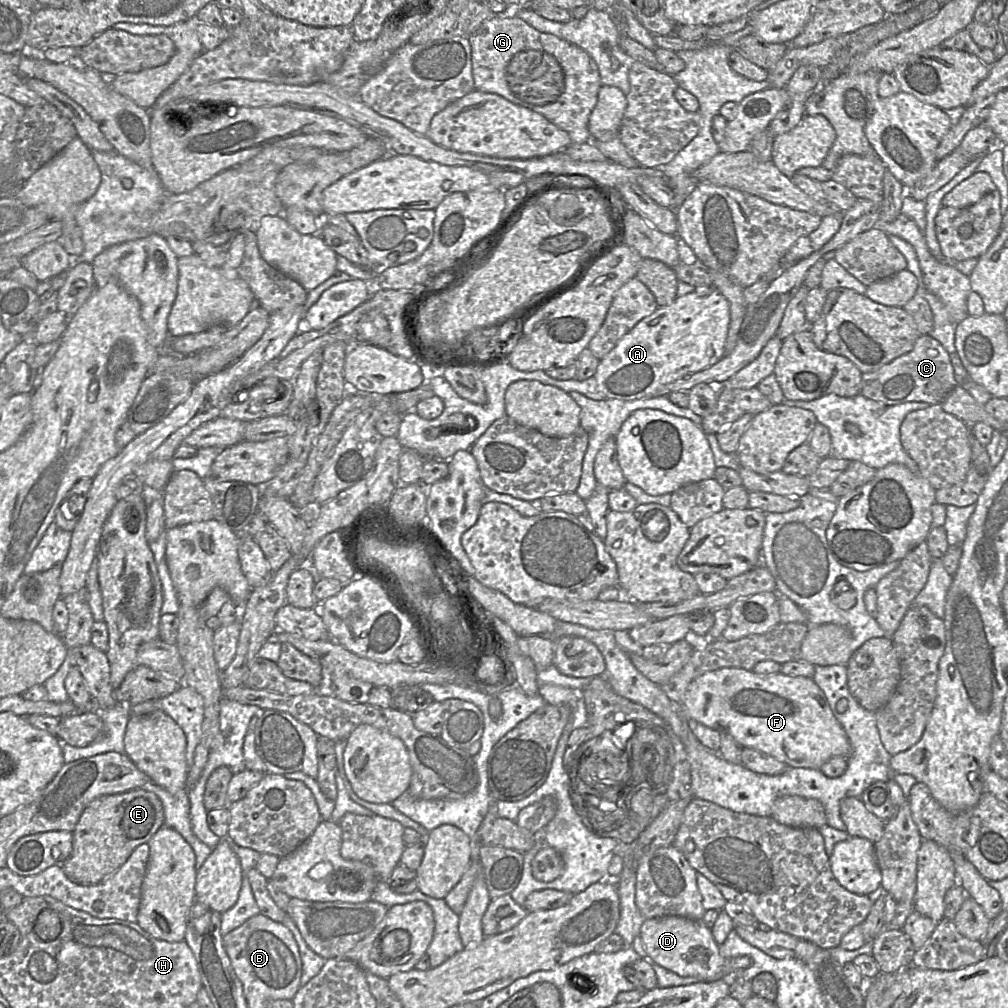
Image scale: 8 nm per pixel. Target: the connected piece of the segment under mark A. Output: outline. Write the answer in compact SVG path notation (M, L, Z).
M713 286L695 287L693 292L676 297L671 304L658 307L652 314L641 319L599 361L594 375L598 390L610 399L635 400L657 396L657 391L664 385L721 360L725 355L729 324L730 305L722 293Z

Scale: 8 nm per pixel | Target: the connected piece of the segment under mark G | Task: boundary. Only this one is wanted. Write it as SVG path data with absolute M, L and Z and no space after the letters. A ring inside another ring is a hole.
M511 10L506 15L493 15L468 40L474 89L498 94L543 115L566 131L572 144L591 139L588 121L602 83L598 67L587 52L555 35L536 30Z

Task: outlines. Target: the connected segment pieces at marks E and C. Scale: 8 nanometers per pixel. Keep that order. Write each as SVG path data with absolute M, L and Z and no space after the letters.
M133 789L99 797L82 812L72 831L72 852L61 866L66 876L77 884L100 883L118 870L137 846L149 842L162 826L163 806L153 792Z
M920 335L911 351L879 370L863 374L861 395L886 405L920 401L940 404L957 386L950 354L930 335Z

